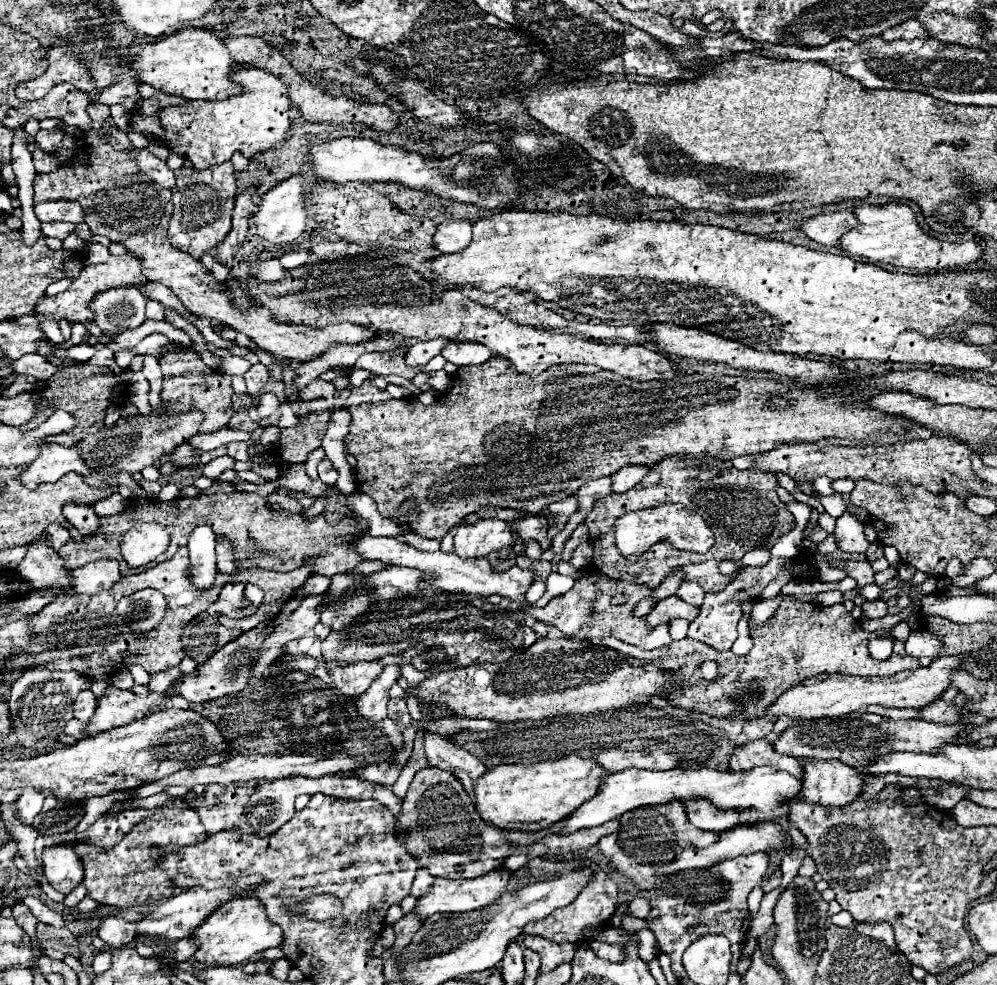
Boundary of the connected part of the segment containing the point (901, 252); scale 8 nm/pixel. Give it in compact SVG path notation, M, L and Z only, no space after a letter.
M889 202L889 204L861 204L853 208L853 214L857 218L857 228L845 232L839 238L839 246L851 254L853 258L865 258L869 262L885 262L895 264L899 268L915 268L919 272L923 270L957 270L965 268L967 264L977 262L981 256L981 246L971 242L941 242L931 236L927 236L915 222L913 210L905 204Z

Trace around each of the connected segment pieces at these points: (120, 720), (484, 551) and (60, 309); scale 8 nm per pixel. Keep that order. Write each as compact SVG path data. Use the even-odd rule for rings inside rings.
M109 687L97 700L97 710L93 718L85 726L85 734L93 736L105 730L113 730L119 726L125 726L144 716L147 712L155 712L161 708L167 708L169 700L165 696L147 694L136 695L131 690L122 690Z
M477 518L471 522L463 522L455 528L455 554L461 558L477 558L487 556L493 550L501 550L513 544L513 532L507 522L501 522L497 518Z
M125 254L125 256L111 256L107 262L103 264L89 264L81 270L81 274L71 282L69 290L57 294L57 296L41 296L41 300L37 302L37 308L33 310L35 316L41 316L41 318L49 318L49 320L55 320L55 322L61 322L61 320L67 320L69 324L75 324L75 322L89 322L93 320L91 312L89 312L89 300L101 292L101 288L117 288L117 286L135 286L139 288L141 284L145 282L139 282L139 260L133 258L131 254Z

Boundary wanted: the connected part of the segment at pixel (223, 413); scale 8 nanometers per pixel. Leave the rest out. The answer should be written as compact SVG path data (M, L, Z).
M193 349L181 350L175 354L165 354L161 360L161 372L163 372L163 390L161 390L161 402L169 414L181 414L181 412L191 412L191 410L201 410L203 412L203 422L199 432L211 434L221 428L227 428L229 418L233 416L233 388L231 388L231 378L221 376L213 372L200 359Z

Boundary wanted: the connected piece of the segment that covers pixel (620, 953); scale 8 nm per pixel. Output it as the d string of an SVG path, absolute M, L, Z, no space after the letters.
M591 942L593 952L609 962L623 962L625 960L625 946L621 944L607 944L607 942Z

